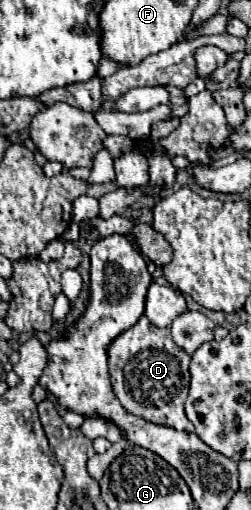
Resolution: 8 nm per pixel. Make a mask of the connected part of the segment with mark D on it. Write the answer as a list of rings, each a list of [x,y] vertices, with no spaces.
[[[140,318],[132,328],[112,340],[108,348],[108,366],[116,398],[122,406],[148,422],[164,424],[176,430],[194,432],[192,422],[184,414],[184,400],[188,396],[190,356],[178,348],[170,336],[170,328],[156,328],[148,318]]]

